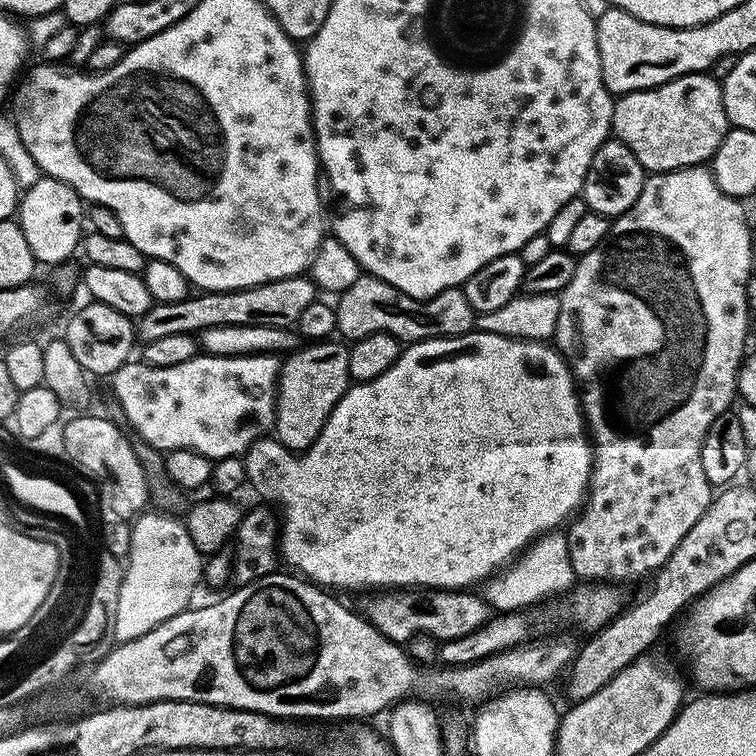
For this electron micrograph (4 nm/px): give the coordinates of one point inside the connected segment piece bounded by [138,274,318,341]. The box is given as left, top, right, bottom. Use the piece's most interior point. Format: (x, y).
(279, 303)

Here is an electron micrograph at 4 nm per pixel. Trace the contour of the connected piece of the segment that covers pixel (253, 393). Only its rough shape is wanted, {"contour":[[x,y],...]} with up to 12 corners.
{"contour":[[276,354],[129,362],[110,384],[160,454],[243,457],[275,429]]}

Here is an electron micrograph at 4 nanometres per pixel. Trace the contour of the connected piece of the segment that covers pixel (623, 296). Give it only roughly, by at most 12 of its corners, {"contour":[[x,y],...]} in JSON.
{"contour":[[653,172],[559,293],[594,449],[581,581],[663,568],[712,504],[752,228]]}

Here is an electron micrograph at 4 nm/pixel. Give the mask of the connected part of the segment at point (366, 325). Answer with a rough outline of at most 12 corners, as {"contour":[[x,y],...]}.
{"contour":[[362,274],[334,304],[348,342],[464,336],[478,315],[463,287],[428,300]]}

